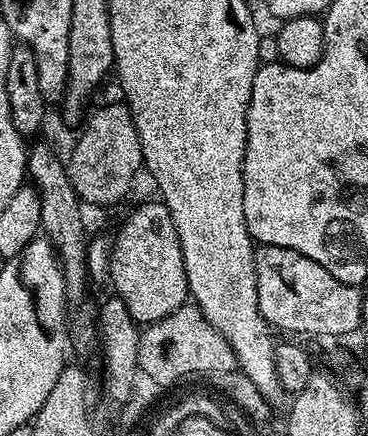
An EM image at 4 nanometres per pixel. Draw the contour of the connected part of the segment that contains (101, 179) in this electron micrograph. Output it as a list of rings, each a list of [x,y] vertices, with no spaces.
[[[125,102],[106,103],[102,108],[91,110],[81,128],[82,136],[74,143],[66,172],[70,174],[72,189],[76,189],[83,204],[94,207],[110,207],[118,203],[130,191],[138,170],[143,170],[142,146],[132,121],[132,113]]]

